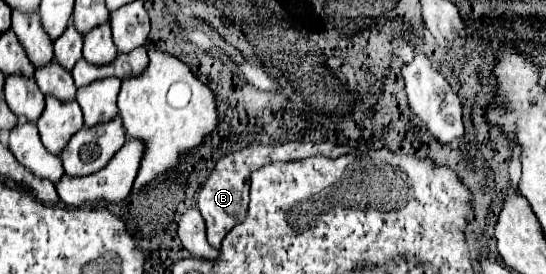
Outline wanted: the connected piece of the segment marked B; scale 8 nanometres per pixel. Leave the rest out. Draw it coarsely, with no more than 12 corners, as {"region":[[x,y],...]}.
{"region":[[248,145],[220,157],[198,193],[208,243],[244,221],[252,169],[340,157],[348,145]]}

